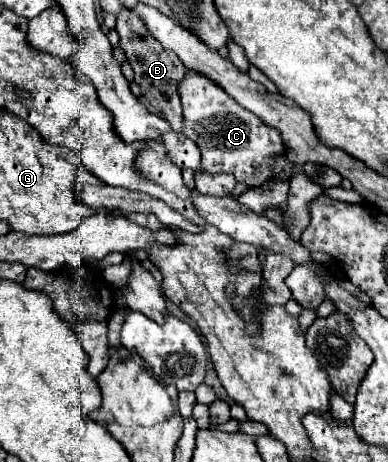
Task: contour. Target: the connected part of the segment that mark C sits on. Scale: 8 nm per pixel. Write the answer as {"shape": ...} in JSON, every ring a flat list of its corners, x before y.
{"shape":[[186,70,186,76,178,82,178,94,184,110,182,132,200,148,204,172,232,174,236,182,242,182,248,188,260,186,268,180,274,156,280,156,286,150,276,128,270,128,258,116,248,114,246,108,236,104,216,82,194,70]]}

